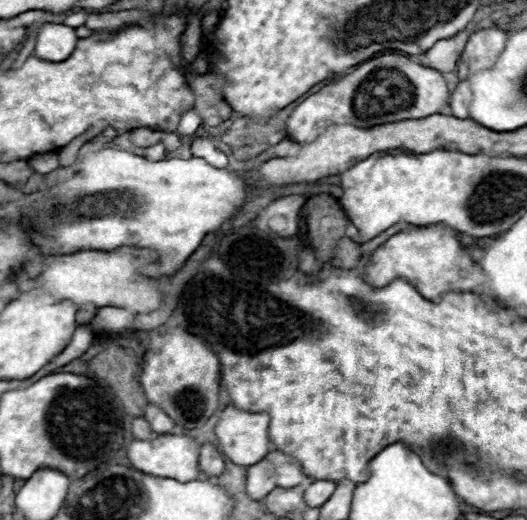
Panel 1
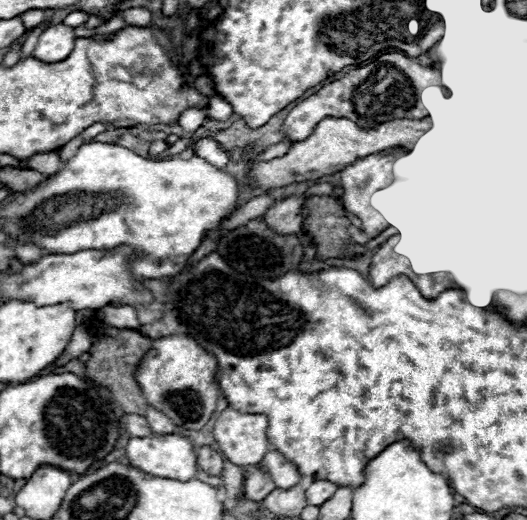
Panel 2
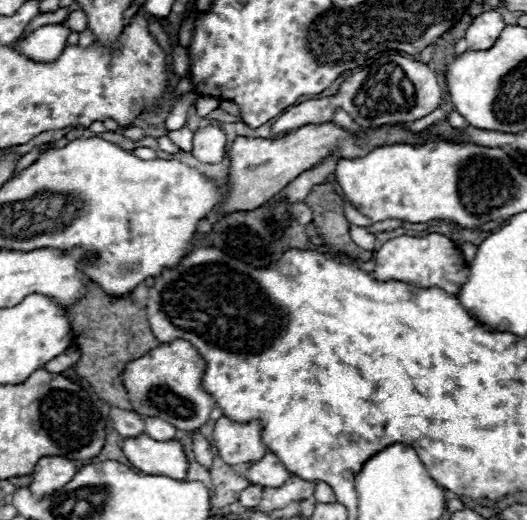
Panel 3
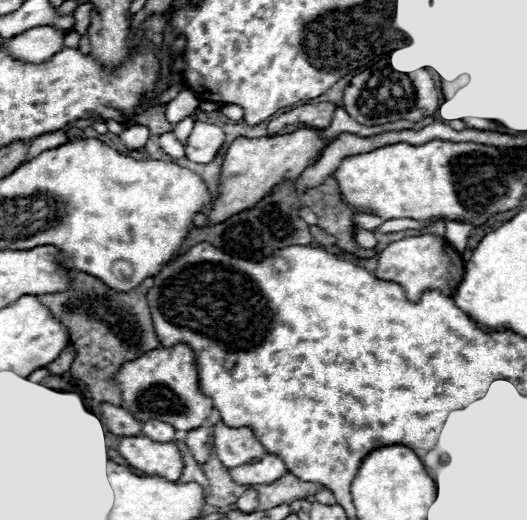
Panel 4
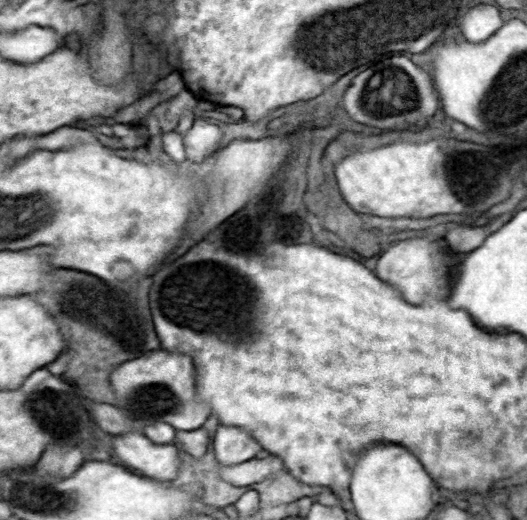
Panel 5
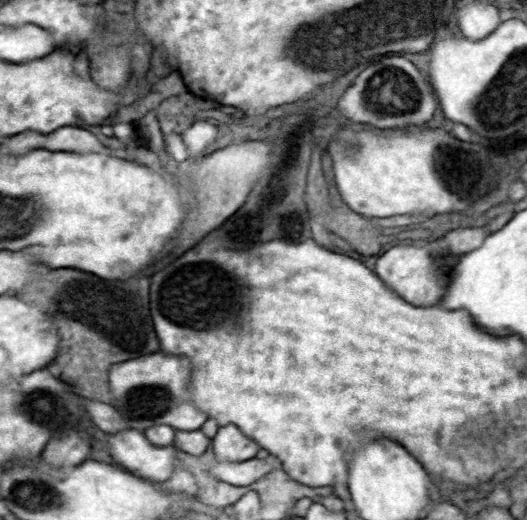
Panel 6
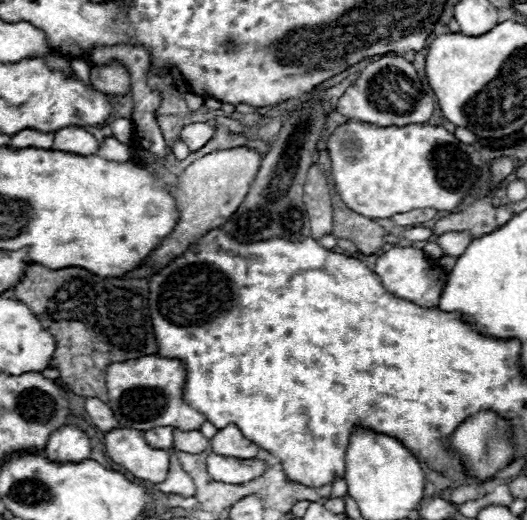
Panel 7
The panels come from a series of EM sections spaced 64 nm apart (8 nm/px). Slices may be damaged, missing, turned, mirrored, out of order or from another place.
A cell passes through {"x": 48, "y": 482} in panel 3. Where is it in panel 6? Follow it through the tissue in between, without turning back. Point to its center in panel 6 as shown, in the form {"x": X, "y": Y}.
{"x": 71, "y": 450}

